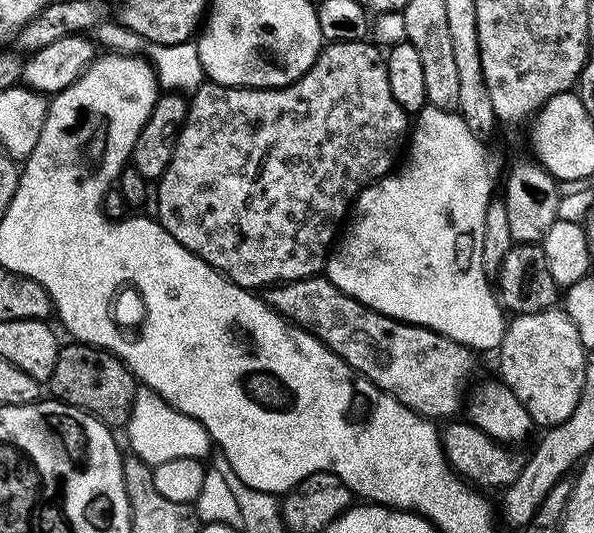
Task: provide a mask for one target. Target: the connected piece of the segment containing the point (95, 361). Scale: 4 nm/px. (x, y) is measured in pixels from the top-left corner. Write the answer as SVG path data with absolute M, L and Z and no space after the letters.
M75 341L61 346L58 361L54 361L54 373L47 381L53 400L86 411L109 429L124 429L131 415L138 384L136 376L116 355L100 347Z

